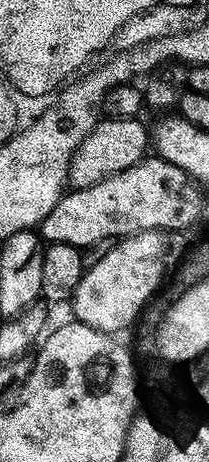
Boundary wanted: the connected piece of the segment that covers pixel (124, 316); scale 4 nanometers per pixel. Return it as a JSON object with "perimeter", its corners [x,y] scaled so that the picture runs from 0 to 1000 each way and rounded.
{"perimeter":[[[746,502],[598,515],[488,567],[426,578],[344,645],[373,684],[359,688],[397,703],[531,725],[565,725],[622,701],[636,706],[699,662],[742,649],[737,632],[780,623],[818,580],[813,530],[775,513],[789,511],[770,502]]]}

